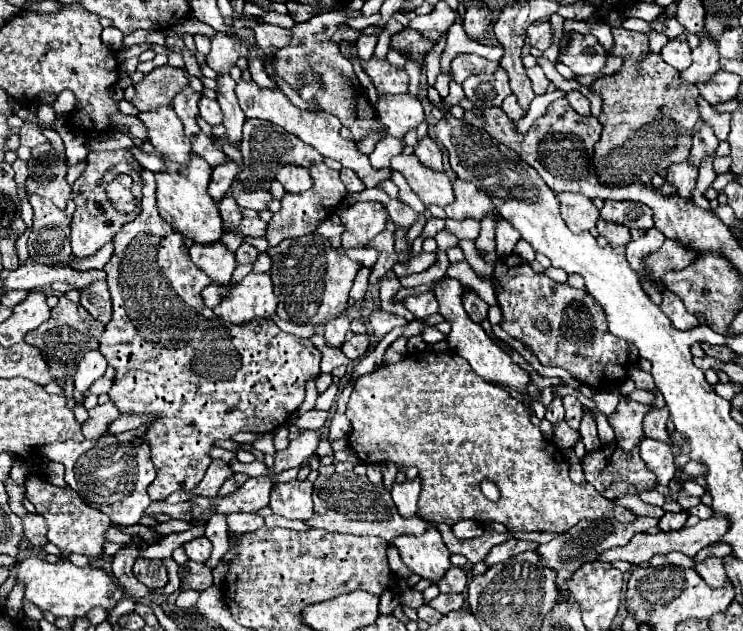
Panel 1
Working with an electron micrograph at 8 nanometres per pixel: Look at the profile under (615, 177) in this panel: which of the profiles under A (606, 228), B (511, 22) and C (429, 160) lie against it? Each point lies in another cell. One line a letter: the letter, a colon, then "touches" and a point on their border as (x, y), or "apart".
A: apart
B: apart
C: apart

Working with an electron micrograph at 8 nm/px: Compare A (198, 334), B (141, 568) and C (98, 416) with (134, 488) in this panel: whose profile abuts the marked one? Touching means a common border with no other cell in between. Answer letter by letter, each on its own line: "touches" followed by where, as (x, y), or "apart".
A: touches (153, 466)
B: apart
C: touches (97, 437)

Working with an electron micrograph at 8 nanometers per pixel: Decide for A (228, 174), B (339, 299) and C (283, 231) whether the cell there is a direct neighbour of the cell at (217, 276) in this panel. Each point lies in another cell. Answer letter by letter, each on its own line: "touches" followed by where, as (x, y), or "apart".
A: apart
B: apart
C: apart

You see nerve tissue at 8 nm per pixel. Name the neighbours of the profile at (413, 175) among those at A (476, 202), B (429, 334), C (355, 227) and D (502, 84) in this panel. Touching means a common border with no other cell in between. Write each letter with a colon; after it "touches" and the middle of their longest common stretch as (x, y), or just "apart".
A: touches (453, 194)
B: apart
C: apart
D: apart

